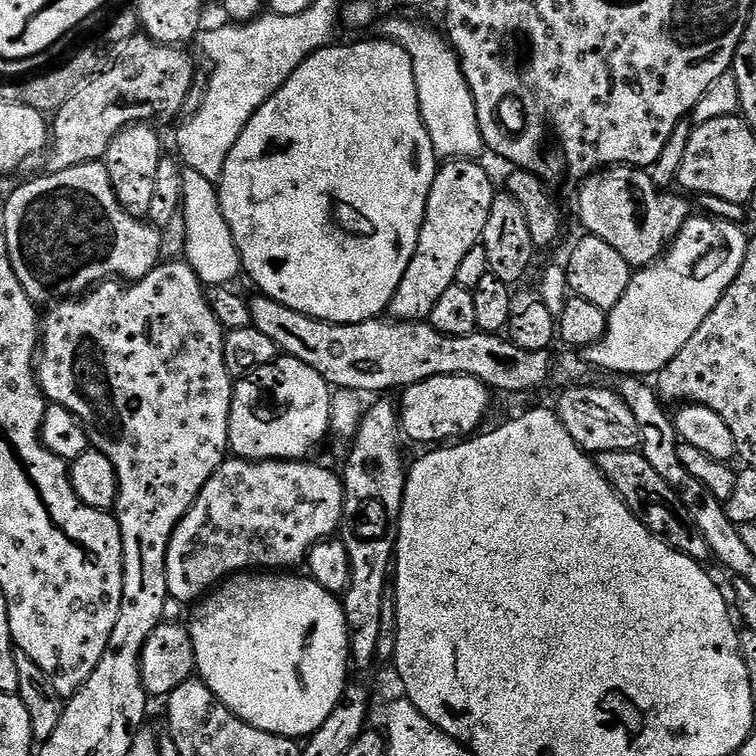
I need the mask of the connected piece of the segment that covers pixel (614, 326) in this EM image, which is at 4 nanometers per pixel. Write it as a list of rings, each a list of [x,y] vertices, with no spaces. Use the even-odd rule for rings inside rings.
[[[708,214],[689,215],[688,221],[672,241],[667,252],[660,259],[641,268],[632,277],[632,284],[626,286],[626,294],[622,294],[622,302],[614,306],[608,313],[608,329],[596,344],[589,344],[583,349],[583,359],[592,365],[593,369],[605,368],[611,374],[626,376],[651,377],[658,374],[694,338],[698,326],[710,318],[710,310],[718,306],[722,294],[738,278],[742,270],[742,262],[746,258],[746,250],[750,239],[749,233],[743,232],[739,223],[732,224],[726,220],[715,219]]]

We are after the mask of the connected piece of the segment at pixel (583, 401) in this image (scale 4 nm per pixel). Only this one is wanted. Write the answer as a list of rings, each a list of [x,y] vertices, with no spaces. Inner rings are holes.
[[[568,386],[563,389],[560,401],[554,404],[554,411],[559,416],[562,426],[566,426],[566,434],[574,438],[579,448],[589,454],[599,454],[606,450],[633,450],[639,445],[640,431],[638,422],[634,422],[634,414],[630,406],[613,390],[608,388],[588,388],[592,386]]]

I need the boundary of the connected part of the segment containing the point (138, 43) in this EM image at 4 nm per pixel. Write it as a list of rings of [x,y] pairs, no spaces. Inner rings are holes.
[[[143,34],[130,37],[115,49],[116,57],[111,57],[107,67],[86,81],[70,102],[54,113],[47,171],[61,172],[79,164],[103,161],[110,142],[123,128],[156,122],[159,116],[178,115],[192,92],[192,60],[184,51],[180,46],[158,44]]]

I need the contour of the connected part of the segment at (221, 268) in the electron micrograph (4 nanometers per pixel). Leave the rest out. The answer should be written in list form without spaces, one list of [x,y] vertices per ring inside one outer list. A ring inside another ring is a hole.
[[[191,170],[184,173],[184,203],[182,213],[186,220],[186,244],[183,259],[191,265],[198,278],[206,286],[228,286],[236,275],[241,275],[240,251],[226,226],[226,214],[222,214],[220,194],[213,181]]]

